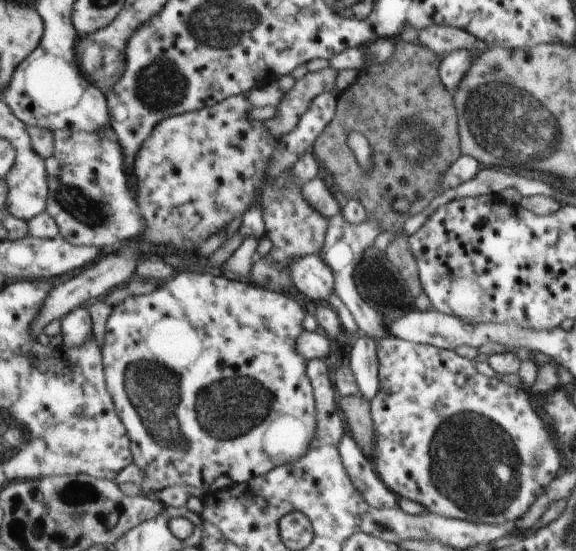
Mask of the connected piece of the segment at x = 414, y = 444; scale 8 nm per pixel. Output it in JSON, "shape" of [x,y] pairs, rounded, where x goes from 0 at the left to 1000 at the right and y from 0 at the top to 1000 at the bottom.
{"shape":[[[682,612],[665,613],[651,623],[660,702],[648,724],[639,728],[646,764],[646,820],[642,824],[651,842],[651,855],[656,855],[665,877],[670,877],[672,884],[686,893],[686,898],[720,909],[734,918],[738,929],[771,940],[856,953],[873,947],[891,949],[905,940],[932,909],[934,898],[939,898],[941,891],[962,873],[964,858],[970,851],[967,815],[960,800],[953,797],[953,782],[936,760],[936,753],[929,757],[929,746],[918,735],[918,721],[908,710],[891,706],[889,701],[870,693],[866,684],[845,686],[828,677],[821,655],[799,648],[786,635],[771,635],[741,624],[717,624],[712,619]]]}

